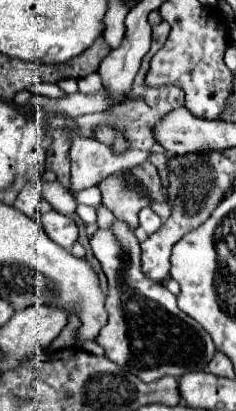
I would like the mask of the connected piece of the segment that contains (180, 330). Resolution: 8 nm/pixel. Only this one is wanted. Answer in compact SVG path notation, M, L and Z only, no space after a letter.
M114 219L108 231L98 229L92 235L90 245L108 277L108 325L102 327L96 337L104 355L146 383L166 375L182 377L188 371L202 371L216 353L212 337L202 325L178 309L176 297L162 283L144 275L140 261L142 249L134 229L128 223Z

